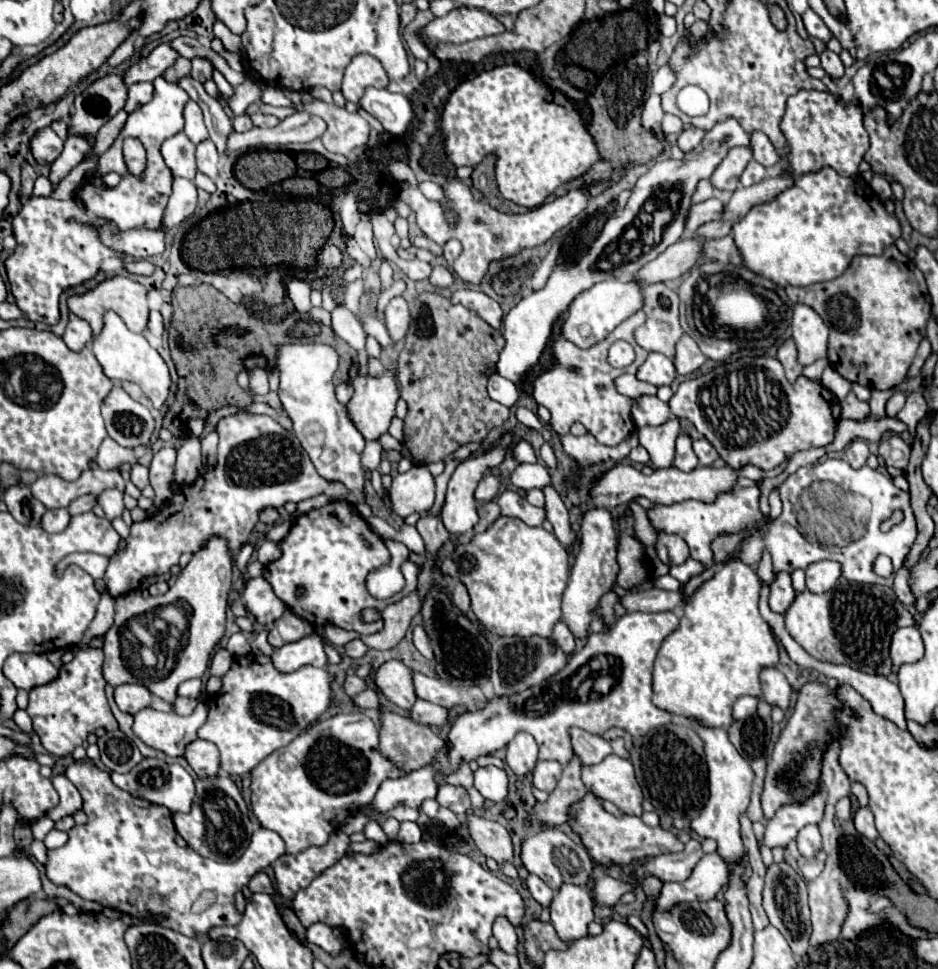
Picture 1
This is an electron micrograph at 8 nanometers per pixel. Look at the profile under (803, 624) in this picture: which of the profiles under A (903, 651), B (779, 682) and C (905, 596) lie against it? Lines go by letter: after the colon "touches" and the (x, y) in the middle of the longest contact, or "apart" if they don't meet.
A: touches (890, 642)
B: apart
C: touches (897, 598)

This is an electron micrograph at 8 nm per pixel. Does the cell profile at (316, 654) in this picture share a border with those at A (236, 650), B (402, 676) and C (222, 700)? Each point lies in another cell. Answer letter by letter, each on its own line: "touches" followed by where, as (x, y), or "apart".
A: apart
B: apart
C: touches (295, 669)

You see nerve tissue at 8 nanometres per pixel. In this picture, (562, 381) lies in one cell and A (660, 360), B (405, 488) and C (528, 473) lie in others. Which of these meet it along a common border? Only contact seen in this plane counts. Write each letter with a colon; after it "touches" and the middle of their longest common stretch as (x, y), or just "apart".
A: touches (641, 363)
B: apart
C: apart

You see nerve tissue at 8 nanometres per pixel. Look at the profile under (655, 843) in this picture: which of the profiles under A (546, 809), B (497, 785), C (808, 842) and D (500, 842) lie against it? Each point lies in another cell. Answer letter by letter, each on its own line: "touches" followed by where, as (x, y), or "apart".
A: touches (574, 803)
B: apart
C: apart
D: apart

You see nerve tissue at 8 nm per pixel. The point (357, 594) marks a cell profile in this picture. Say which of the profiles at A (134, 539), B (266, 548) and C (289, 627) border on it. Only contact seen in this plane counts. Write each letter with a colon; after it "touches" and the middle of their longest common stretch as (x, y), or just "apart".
A: touches (340, 499)
B: touches (277, 557)
C: touches (301, 618)

